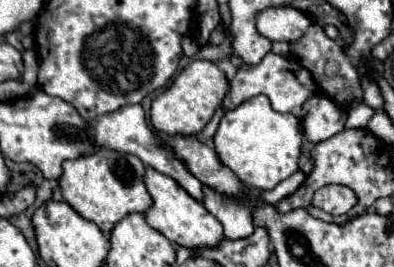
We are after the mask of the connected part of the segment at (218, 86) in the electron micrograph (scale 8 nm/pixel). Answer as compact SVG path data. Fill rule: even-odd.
M195 59L161 95L153 99L151 123L157 131L167 135L197 135L211 121L213 113L221 105L227 91L229 91L229 81L225 73L213 61Z

